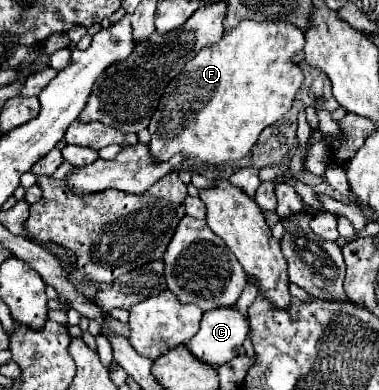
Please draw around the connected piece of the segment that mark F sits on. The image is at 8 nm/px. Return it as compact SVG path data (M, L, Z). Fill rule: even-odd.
M241 20L217 44L197 52L197 56L185 64L181 74L175 76L171 84L167 84L159 106L151 116L149 148L153 160L161 162L171 158L173 154L183 154L193 162L225 164L247 156L257 142L259 132L265 126L275 124L291 110L295 94L305 80L301 66L293 62L293 58L303 52L303 44L305 34L285 20Z

